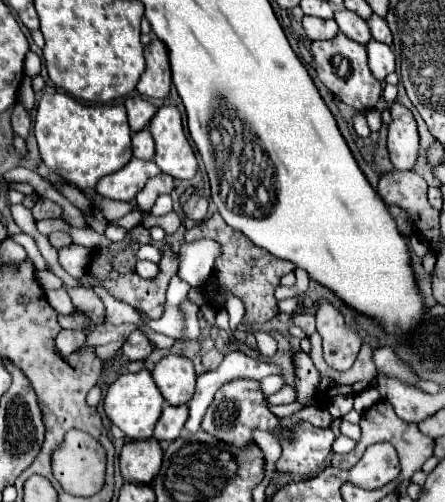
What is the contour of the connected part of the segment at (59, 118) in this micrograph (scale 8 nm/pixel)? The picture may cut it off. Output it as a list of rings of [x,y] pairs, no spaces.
[[[44,94],[36,108],[34,136],[46,166],[82,192],[92,192],[102,176],[120,170],[132,158],[130,126],[122,104],[86,106],[66,94]]]

